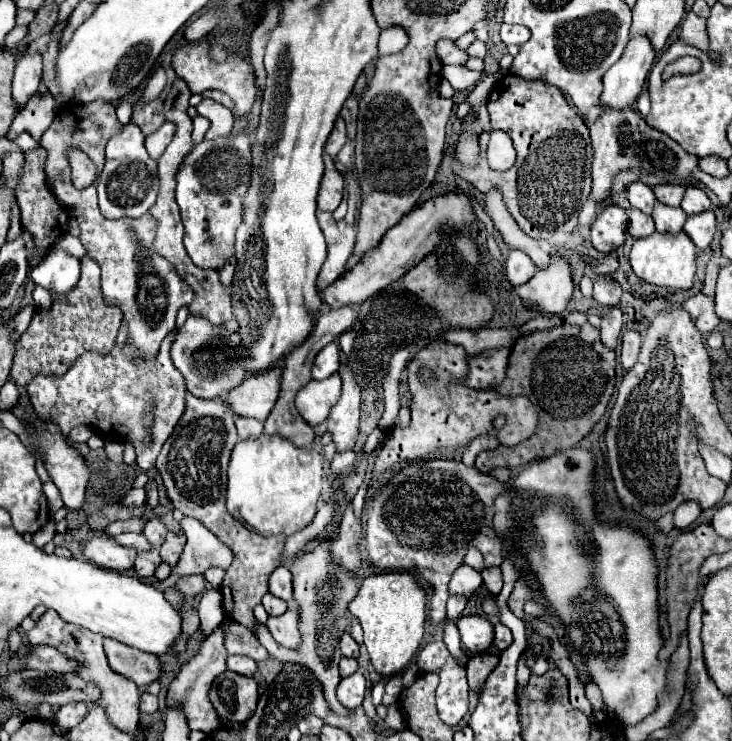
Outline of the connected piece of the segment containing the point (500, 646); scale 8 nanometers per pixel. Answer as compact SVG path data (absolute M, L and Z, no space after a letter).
M497 624L497 626L495 626L495 640L493 640L493 646L501 652L501 650L509 648L511 642L513 642L511 630L509 630L507 626L503 626L503 624Z

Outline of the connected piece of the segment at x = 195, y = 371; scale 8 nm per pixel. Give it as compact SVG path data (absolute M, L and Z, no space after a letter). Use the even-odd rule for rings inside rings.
M191 316L187 322L177 330L177 338L171 348L171 360L173 366L183 374L187 390L193 396L199 398L217 398L223 396L225 392L233 390L239 386L245 378L245 368L243 368L243 348L241 348L241 336L237 332L227 334L225 326L215 326L207 322L201 316ZM205 372L217 372L217 374L205 374Z

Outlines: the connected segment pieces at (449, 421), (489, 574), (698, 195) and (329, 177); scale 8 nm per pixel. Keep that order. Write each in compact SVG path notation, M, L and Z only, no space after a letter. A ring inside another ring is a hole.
M435 338L427 348L417 352L411 362L407 364L409 370L409 390L413 394L411 398L411 422L407 428L393 428L389 436L385 438L385 444L377 452L369 488L383 476L383 472L391 470L399 462L425 462L429 454L437 452L439 448L463 448L467 446L475 436L487 434L493 430L491 422L495 416L503 414L507 418L505 426L497 432L499 442L505 446L515 446L529 436L535 434L537 426L537 410L535 406L523 398L507 398L499 392L487 392L487 390L473 390L465 386L465 376L469 370L469 356L463 350L463 346L445 342L443 338ZM419 368L431 368L435 372L435 380L425 386L419 382ZM413 380L413 382L411 382Z
M493 566L493 568L483 570L481 574L483 574L483 582L485 582L487 590L489 590L491 594L499 594L499 592L501 592L501 586L503 586L501 568L499 568L499 566Z
M689 186L685 192L685 198L681 202L681 208L685 210L687 216L695 216L695 214L711 210L711 200L707 198L707 194L701 188Z
M327 152L323 154L323 162L325 162L325 174L323 174L319 196L317 196L317 208L335 212L341 202L341 196L343 196L343 178L335 170L333 158Z

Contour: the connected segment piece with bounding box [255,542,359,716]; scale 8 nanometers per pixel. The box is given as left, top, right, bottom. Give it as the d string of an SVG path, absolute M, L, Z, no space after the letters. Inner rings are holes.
M321 542L313 550L307 550L299 554L293 564L289 566L293 574L293 596L299 606L299 630L301 630L301 644L297 650L289 650L279 646L267 627L259 624L255 628L255 636L261 642L261 646L267 648L267 652L281 662L299 662L301 666L307 666L315 678L323 684L325 698L339 716L347 716L349 710L339 704L335 698L335 690L339 686L339 660L341 660L341 650L339 650L339 638L347 632L347 604L355 598L359 584L357 584L357 574L349 572L347 568L339 566L333 556L331 556L331 544Z

